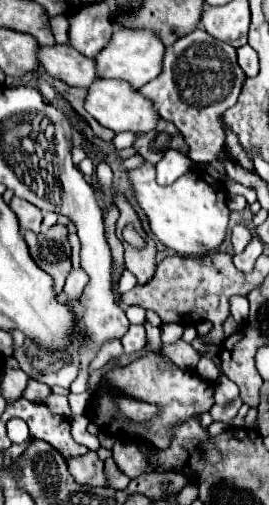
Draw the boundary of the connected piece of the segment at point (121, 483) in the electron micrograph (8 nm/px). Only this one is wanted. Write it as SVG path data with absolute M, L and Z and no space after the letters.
M111 457L105 459L105 477L107 477L107 487L111 489L125 489L129 485L129 477L115 467Z

